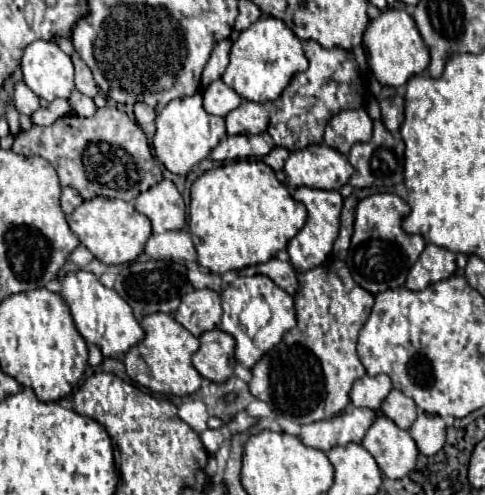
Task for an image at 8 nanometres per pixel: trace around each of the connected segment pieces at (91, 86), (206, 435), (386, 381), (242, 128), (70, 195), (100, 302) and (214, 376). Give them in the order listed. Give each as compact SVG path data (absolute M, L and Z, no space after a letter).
M78 54L72 56L72 62L74 62L74 68L76 68L76 90L88 98L94 98L98 94L98 84L96 80L92 78L92 72L90 68L80 60Z
M224 426L224 428L218 428L218 430L204 430L204 432L200 434L202 444L204 444L204 448L206 448L210 454L216 454L218 446L220 446L228 436L230 436L230 430L228 430L226 426Z
M378 374L374 378L364 376L352 386L350 400L358 408L378 410L382 400L388 396L390 390L392 390L392 384L390 384L390 378L386 374Z
M244 100L224 120L228 134L262 134L268 128L268 110L260 102Z
M62 188L62 212L64 214L70 214L74 208L78 208L84 200L82 196L74 190L74 188Z
M86 270L66 272L60 284L62 284L60 296L70 308L70 314L74 318L78 332L82 334L86 342L96 344L104 356L124 354L144 338L144 330L134 318L132 308L112 288L102 286L100 280L92 272L86 272Z
M222 330L200 336L200 348L192 354L192 364L210 382L226 382L232 376L234 338Z

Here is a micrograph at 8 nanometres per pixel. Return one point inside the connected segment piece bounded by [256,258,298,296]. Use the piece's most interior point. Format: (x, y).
(282, 273)

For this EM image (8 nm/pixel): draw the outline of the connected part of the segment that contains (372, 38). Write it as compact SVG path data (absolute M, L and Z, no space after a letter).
M386 8L378 18L370 20L370 26L364 34L364 52L376 80L384 86L394 88L404 86L412 76L422 74L430 64L430 54L416 28L414 18L406 10L396 8Z

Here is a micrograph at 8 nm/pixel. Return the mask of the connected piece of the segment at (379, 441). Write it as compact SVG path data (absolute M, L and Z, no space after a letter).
M386 416L374 420L362 440L362 446L374 456L376 464L388 478L404 478L416 466L416 442L406 430L398 428Z

